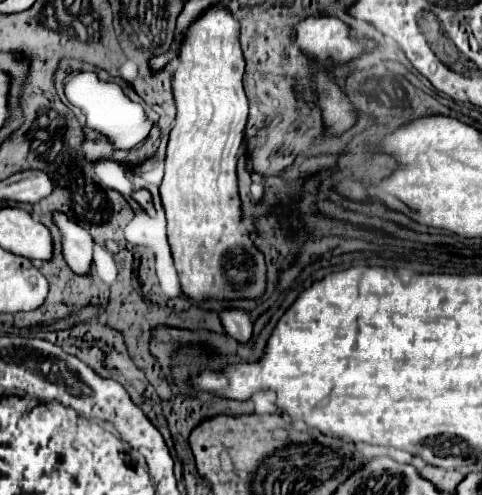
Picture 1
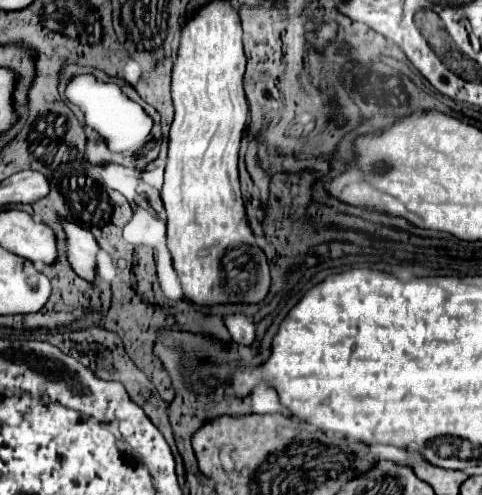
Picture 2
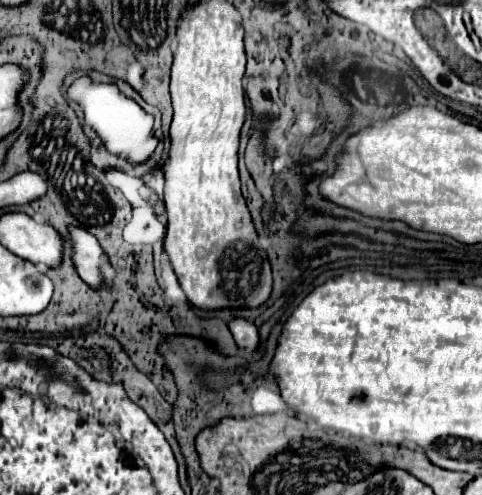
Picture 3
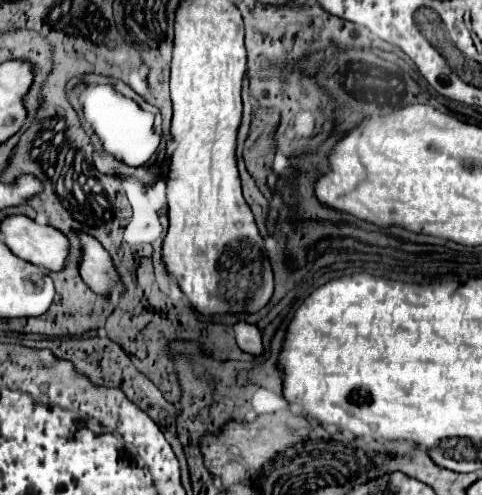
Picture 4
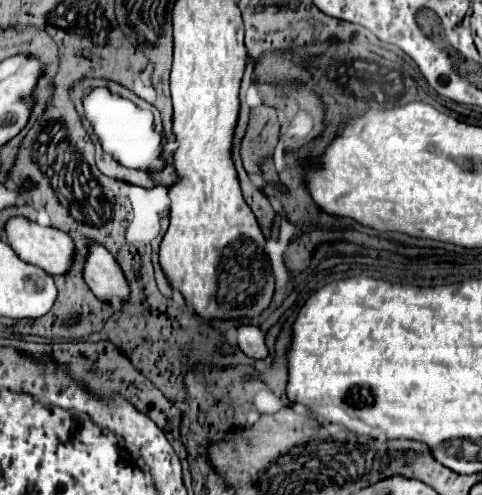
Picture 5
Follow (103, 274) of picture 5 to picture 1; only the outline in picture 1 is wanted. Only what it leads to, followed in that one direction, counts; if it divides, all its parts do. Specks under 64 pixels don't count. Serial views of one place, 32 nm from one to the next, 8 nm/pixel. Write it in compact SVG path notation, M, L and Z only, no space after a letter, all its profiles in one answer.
M52 212L52 220L62 234L62 254L66 264L76 274L88 274L92 264L92 238L84 228L68 220L64 212Z

